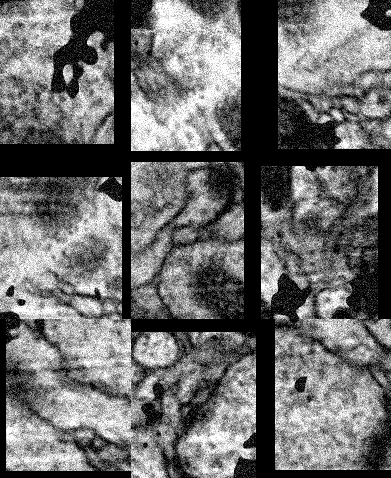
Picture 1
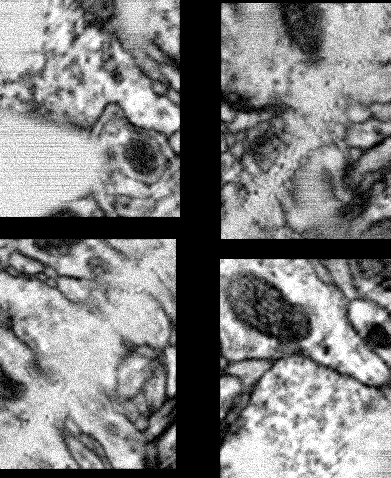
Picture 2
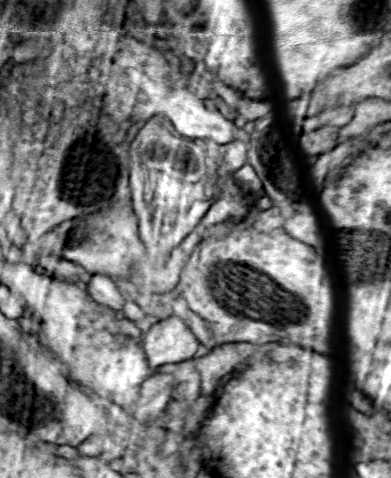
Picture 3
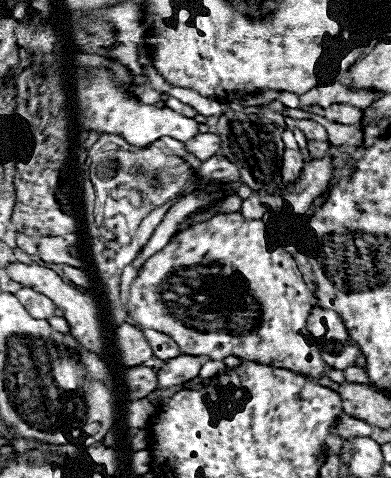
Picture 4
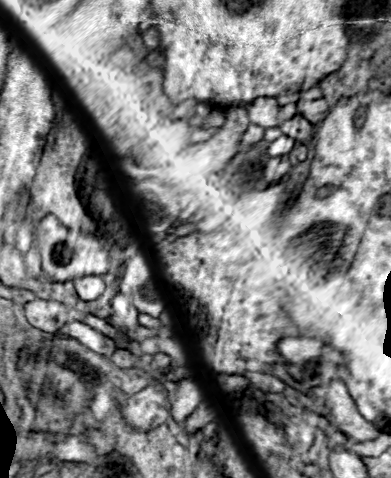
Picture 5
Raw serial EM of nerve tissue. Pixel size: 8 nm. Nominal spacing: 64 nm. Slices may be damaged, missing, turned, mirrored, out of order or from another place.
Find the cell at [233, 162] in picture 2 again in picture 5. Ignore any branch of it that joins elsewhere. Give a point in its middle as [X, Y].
[209, 157]

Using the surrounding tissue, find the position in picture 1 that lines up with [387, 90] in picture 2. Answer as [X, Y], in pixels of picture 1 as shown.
[385, 56]

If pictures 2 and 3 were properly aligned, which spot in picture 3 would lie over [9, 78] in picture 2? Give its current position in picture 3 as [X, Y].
[49, 83]

